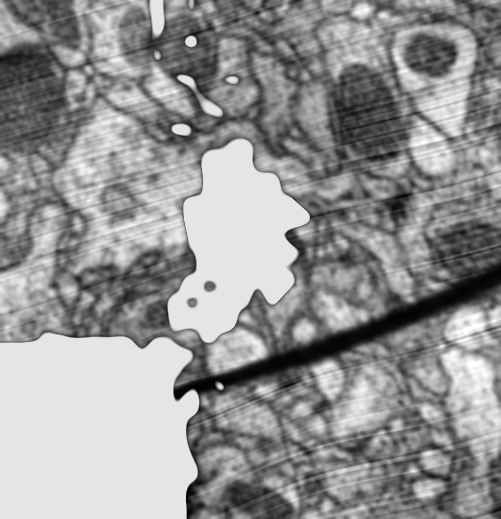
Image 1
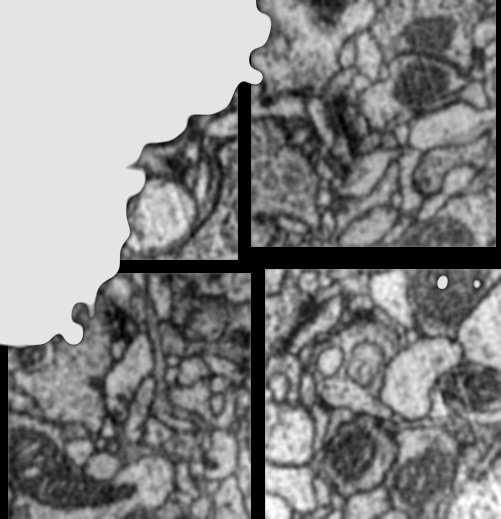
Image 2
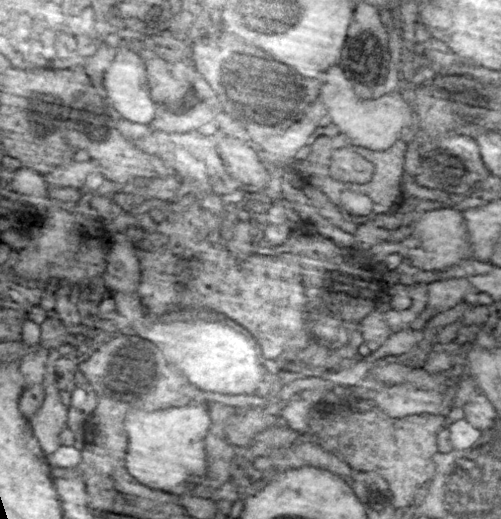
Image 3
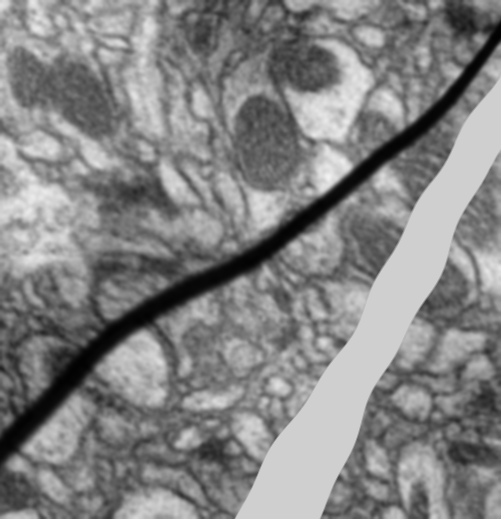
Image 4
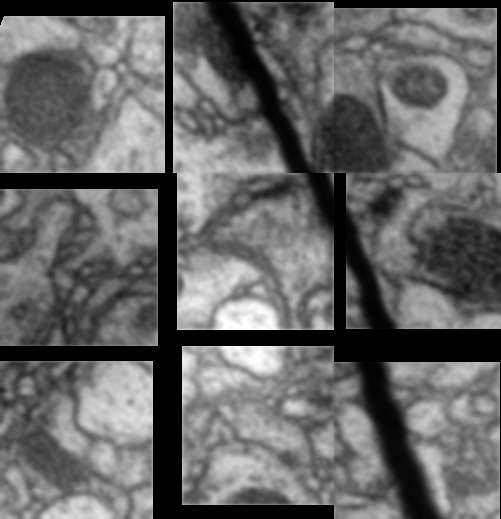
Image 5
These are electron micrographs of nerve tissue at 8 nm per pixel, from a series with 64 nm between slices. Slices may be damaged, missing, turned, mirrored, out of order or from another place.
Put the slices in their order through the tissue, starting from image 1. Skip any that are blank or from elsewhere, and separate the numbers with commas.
1, 5, 4, 2, 3

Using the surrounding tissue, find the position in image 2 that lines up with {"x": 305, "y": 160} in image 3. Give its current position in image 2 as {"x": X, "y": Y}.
{"x": 375, "y": 317}

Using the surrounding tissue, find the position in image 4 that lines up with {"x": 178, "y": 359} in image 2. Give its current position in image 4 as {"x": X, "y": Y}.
{"x": 265, "y": 395}

